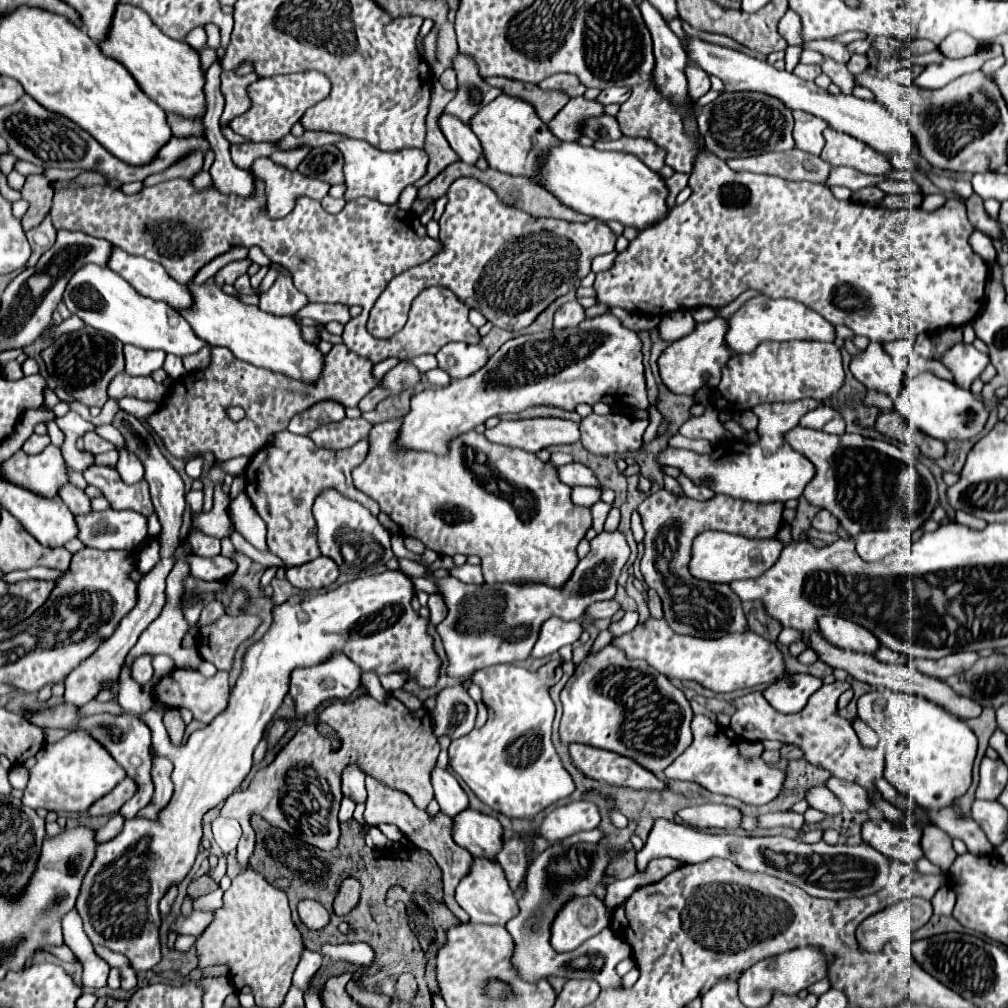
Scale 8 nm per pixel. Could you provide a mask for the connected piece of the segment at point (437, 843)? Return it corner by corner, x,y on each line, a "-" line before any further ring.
367,777
367,801
365,801
365,821
369,825
381,825
381,823
393,823
397,825
403,835
413,841
415,847
429,851
437,865
443,871
443,885
445,885
445,895
443,895
443,903
459,917
461,923
469,921
469,915
457,905
455,901
455,887
459,885
459,881
465,877
465,873
469,871
469,865
473,863
471,853
467,853
467,849
459,847
453,837
451,837
451,817
447,817
445,813
437,813
437,817
429,817
427,811
415,807
415,803
411,801
409,795
405,795
403,791
391,789
389,785
381,783
381,781
373,781
373,777

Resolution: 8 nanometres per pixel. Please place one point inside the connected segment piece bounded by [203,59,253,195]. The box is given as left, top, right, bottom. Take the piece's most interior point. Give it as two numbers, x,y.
228,179

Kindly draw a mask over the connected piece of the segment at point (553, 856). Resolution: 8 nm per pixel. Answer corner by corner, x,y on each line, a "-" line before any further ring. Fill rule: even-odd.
575,843
575,845
553,845
545,849
529,867
527,873
527,887
519,899
519,915
513,917
505,927
513,937
513,969
519,971
523,981
535,983
547,979
553,973
569,973
569,979
595,979
601,985
621,985
621,977
615,971
615,955
577,955
577,953
557,953
549,939
551,939
551,925
557,913
569,903
573,897
589,897
595,895
597,899
605,899
605,877
611,859
619,853
625,853
633,847
626,843
613,851
609,847
599,847
595,843

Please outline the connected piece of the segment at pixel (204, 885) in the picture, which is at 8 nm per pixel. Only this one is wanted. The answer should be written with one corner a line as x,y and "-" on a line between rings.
199,877
199,879
193,879
193,881
189,883
187,895
189,895
191,899
197,899
197,897
201,897
201,895
207,895
207,893
215,891
215,889
219,889
217,883
213,883
213,881
207,879
207,877

